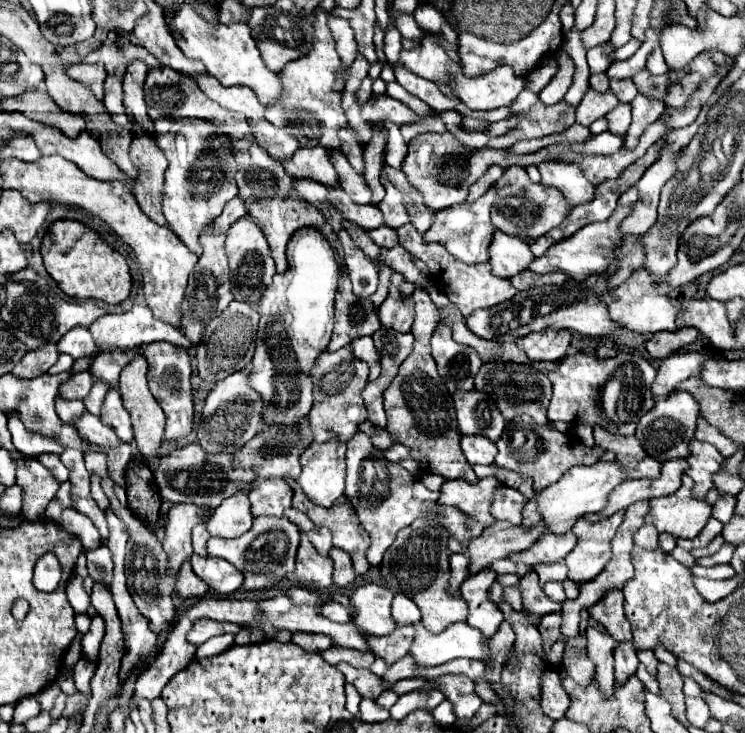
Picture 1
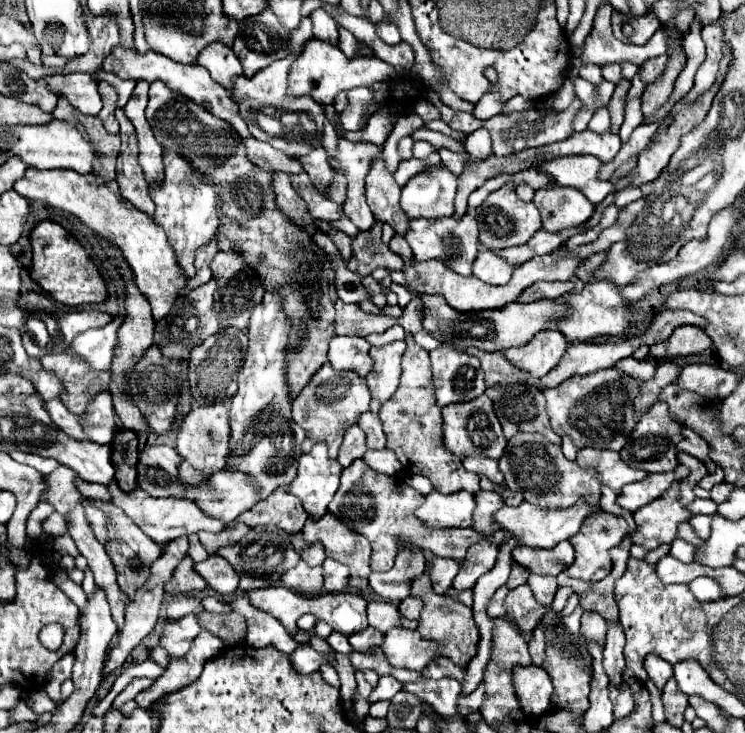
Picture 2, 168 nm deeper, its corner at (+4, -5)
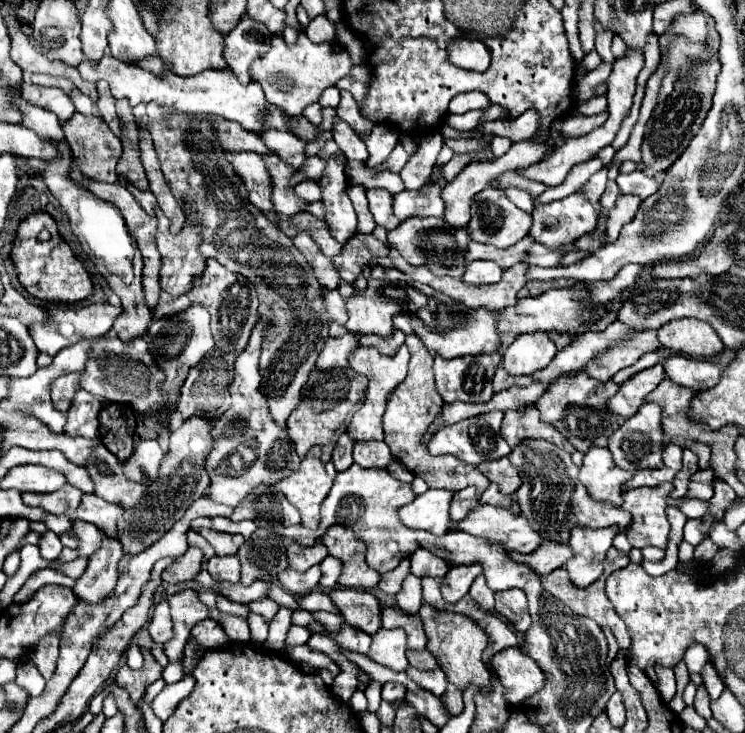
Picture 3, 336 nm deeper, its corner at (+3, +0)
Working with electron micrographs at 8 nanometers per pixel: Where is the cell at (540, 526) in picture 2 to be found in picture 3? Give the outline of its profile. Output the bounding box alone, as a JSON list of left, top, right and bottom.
[453,504,543,554]

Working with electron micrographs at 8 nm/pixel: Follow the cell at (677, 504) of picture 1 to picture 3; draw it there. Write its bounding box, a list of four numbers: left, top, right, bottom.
[623,482,673,548]

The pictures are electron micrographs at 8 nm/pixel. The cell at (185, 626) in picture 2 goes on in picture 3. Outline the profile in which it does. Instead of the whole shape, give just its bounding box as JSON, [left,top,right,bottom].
[149,600,173,646]

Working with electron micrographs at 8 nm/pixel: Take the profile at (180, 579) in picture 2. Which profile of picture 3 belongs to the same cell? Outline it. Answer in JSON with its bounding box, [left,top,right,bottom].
[163,548,203,584]

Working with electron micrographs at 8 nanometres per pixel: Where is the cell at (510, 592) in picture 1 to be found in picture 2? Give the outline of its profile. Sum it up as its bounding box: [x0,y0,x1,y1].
[488,587,508,619]

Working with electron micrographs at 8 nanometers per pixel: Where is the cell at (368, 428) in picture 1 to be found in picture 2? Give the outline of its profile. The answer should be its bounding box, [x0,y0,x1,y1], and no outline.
[338,425,366,467]

